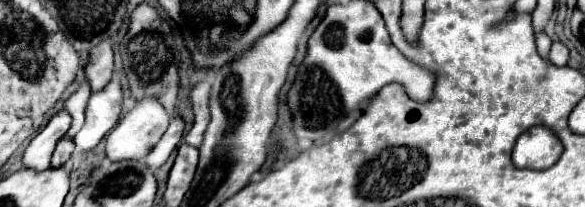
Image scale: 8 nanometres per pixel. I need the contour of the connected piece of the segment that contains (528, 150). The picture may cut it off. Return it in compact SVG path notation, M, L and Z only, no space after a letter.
M547 127L527 129L515 143L513 165L519 169L547 169L563 153L561 141Z

